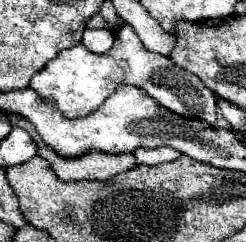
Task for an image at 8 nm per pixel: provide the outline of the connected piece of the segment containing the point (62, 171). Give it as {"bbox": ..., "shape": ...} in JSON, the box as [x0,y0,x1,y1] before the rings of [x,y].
{"bbox":[16,118,136,180],"shape":[[[24,118],[16,122],[20,128],[24,128],[32,140],[38,146],[38,154],[46,158],[56,172],[60,180],[108,180],[120,172],[132,170],[136,166],[134,154],[124,154],[124,156],[112,156],[112,154],[102,154],[102,152],[86,152],[84,156],[78,156],[76,160],[64,160],[62,156],[56,156],[52,148],[48,148],[42,140],[36,128]]]}

